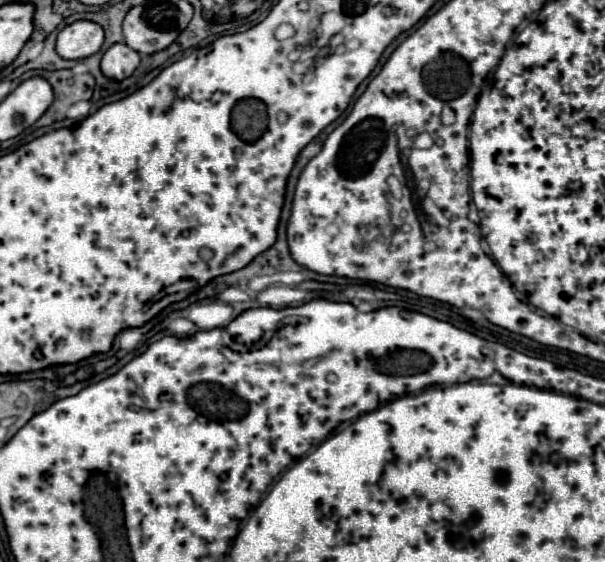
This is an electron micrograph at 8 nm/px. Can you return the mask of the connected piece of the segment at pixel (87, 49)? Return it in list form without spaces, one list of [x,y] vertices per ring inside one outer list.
[[[74,21],[58,33],[56,51],[62,59],[84,59],[94,55],[104,43],[104,31],[92,21]]]

